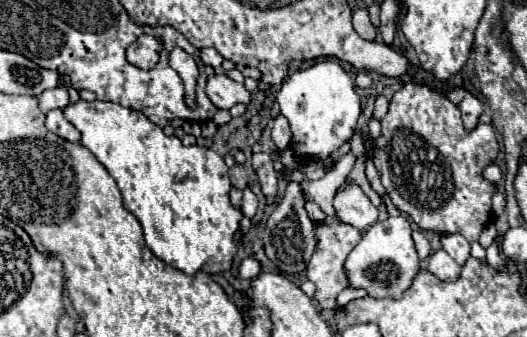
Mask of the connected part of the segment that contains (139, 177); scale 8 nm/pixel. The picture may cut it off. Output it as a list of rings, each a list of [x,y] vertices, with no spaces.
[[[79,99],[75,103],[69,103],[63,109],[63,115],[69,123],[73,123],[79,129],[81,145],[87,147],[115,179],[123,195],[125,209],[139,219],[145,231],[145,243],[153,251],[153,255],[157,255],[161,261],[169,263],[171,267],[187,275],[195,275],[197,271],[205,271],[213,275],[231,267],[237,251],[237,243],[233,235],[239,229],[239,221],[243,215],[239,209],[235,209],[229,203],[231,183],[227,175],[227,165],[221,155],[217,155],[209,147],[199,147],[199,145],[185,147],[175,135],[167,137],[163,129],[151,123],[141,111],[111,101]]]

